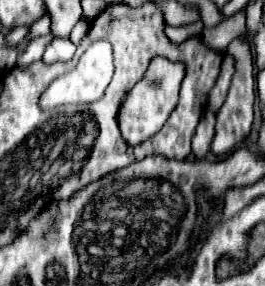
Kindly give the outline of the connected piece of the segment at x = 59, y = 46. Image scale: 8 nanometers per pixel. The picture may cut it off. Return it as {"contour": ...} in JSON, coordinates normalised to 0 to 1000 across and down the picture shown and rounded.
{"contour":[[[215,133],[177,161],[177,175],[162,189],[162,210],[170,217],[260,210],[260,203],[275,203],[275,189],[283,189],[283,154],[260,133]]]}

